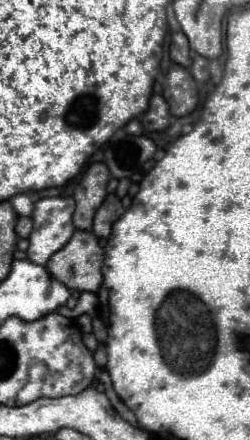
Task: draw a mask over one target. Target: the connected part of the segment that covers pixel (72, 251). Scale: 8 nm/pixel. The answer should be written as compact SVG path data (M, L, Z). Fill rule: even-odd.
M75 231L69 243L57 251L49 263L49 273L75 291L97 293L101 285L103 249L95 235L87 231Z

